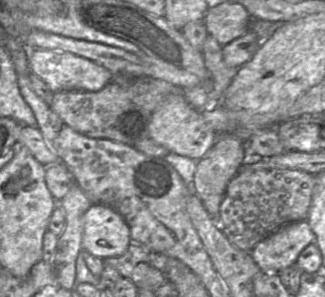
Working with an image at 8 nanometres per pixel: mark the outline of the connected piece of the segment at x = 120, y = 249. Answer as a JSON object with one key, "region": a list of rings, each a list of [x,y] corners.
{"region":[[[103,204],[90,205],[83,216],[83,250],[105,259],[122,255],[130,242],[130,229],[119,212]]]}

